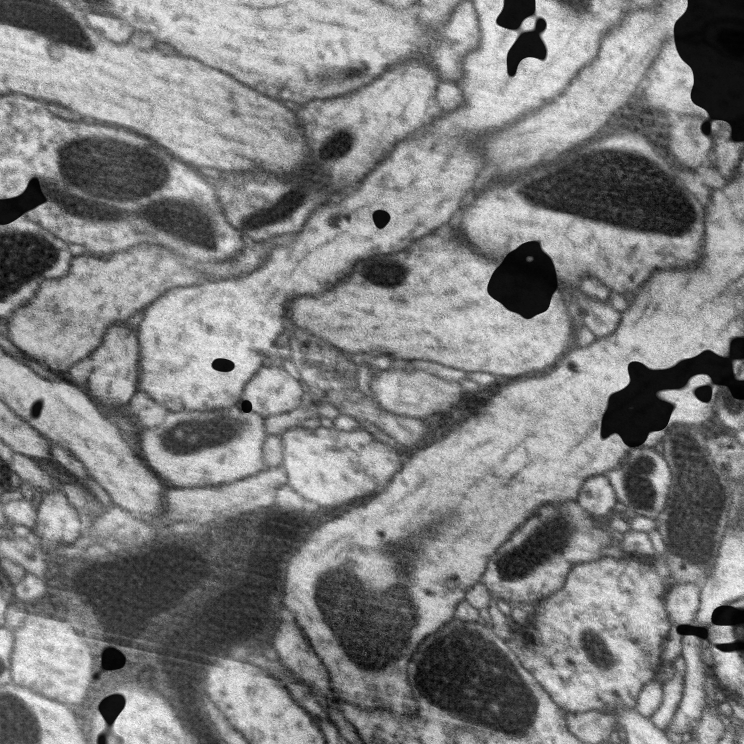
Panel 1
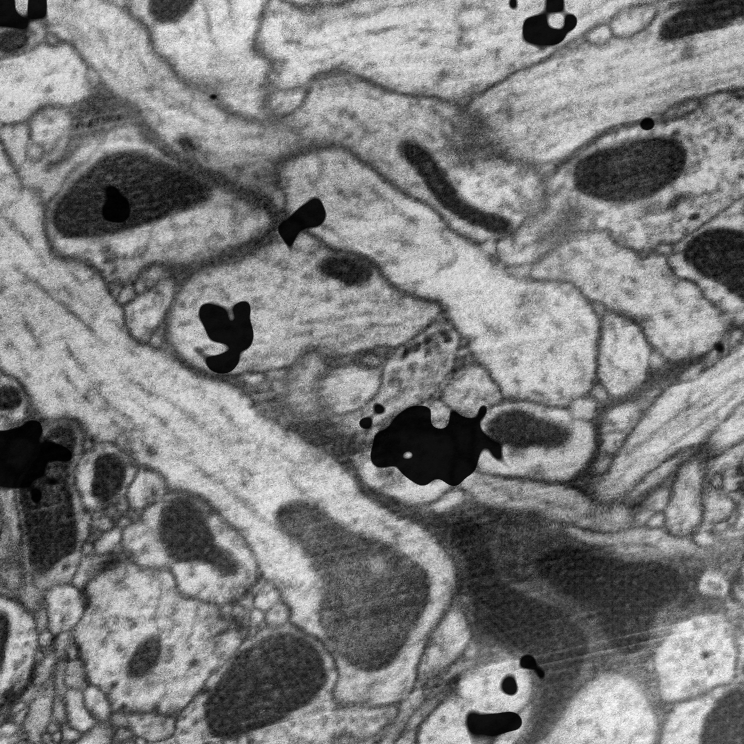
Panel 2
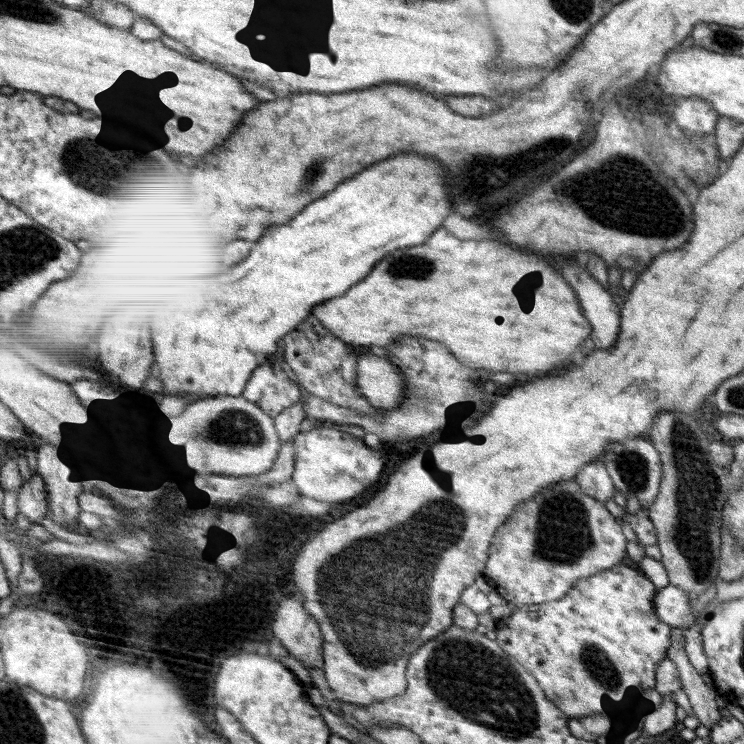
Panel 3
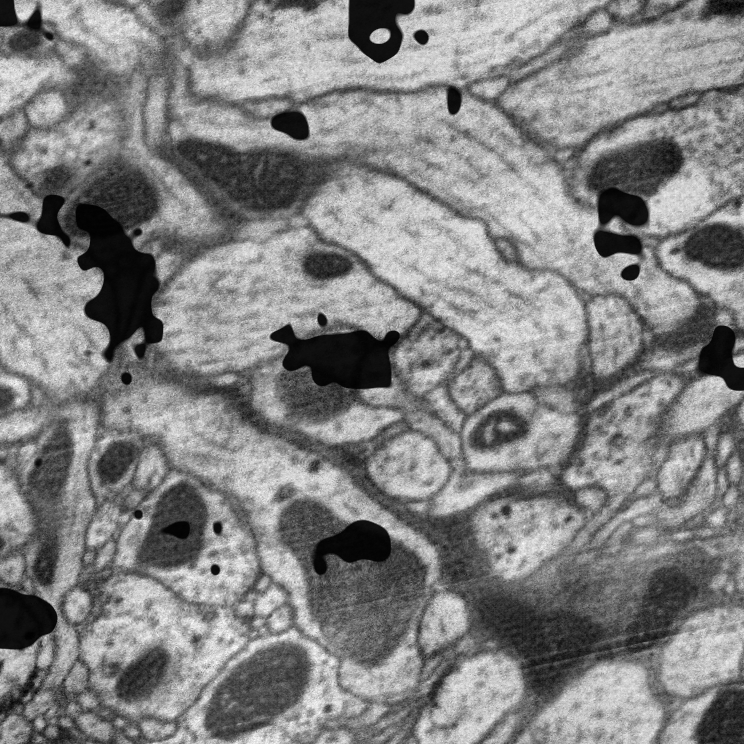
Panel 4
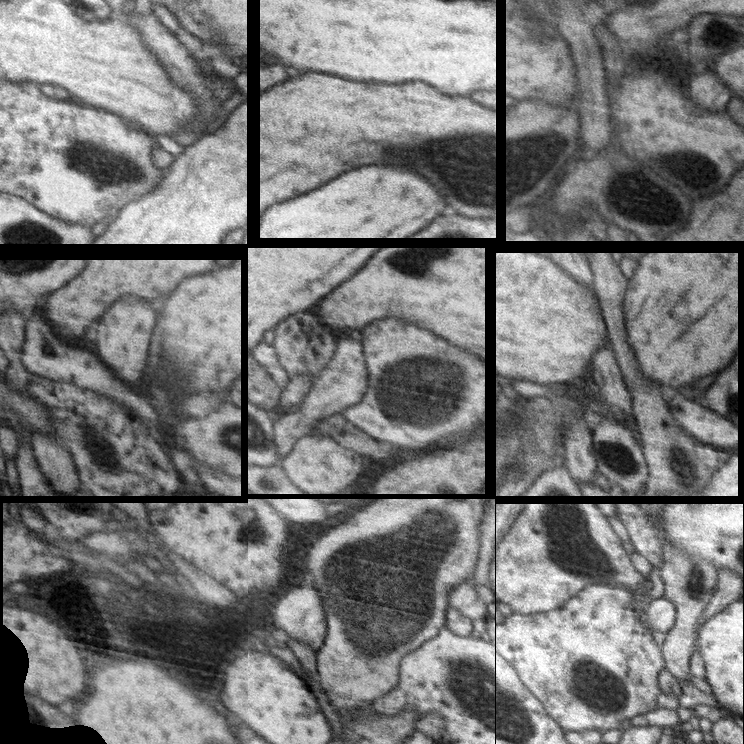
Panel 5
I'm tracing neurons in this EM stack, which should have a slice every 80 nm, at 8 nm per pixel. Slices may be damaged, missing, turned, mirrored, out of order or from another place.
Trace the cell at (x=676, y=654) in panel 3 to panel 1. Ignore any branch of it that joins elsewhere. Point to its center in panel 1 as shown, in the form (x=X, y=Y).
(x=710, y=730)

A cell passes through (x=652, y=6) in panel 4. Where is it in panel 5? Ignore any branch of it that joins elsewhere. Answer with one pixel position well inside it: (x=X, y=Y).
(x=88, y=2)

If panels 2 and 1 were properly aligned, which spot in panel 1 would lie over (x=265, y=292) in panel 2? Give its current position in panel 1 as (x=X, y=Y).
(x=478, y=292)

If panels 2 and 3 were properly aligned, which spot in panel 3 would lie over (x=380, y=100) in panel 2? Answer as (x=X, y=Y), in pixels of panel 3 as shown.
(x=363, y=100)

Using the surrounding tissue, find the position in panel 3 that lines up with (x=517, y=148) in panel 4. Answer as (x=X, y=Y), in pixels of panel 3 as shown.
(x=226, y=148)

